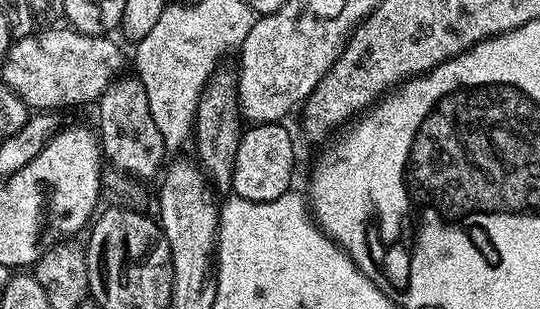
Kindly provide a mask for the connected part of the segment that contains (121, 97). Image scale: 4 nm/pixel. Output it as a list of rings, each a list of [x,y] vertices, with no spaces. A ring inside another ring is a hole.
[[[137,76],[113,80],[98,102],[98,137],[103,156],[118,167],[140,177],[152,176],[166,155],[163,138],[151,117],[148,95]]]

